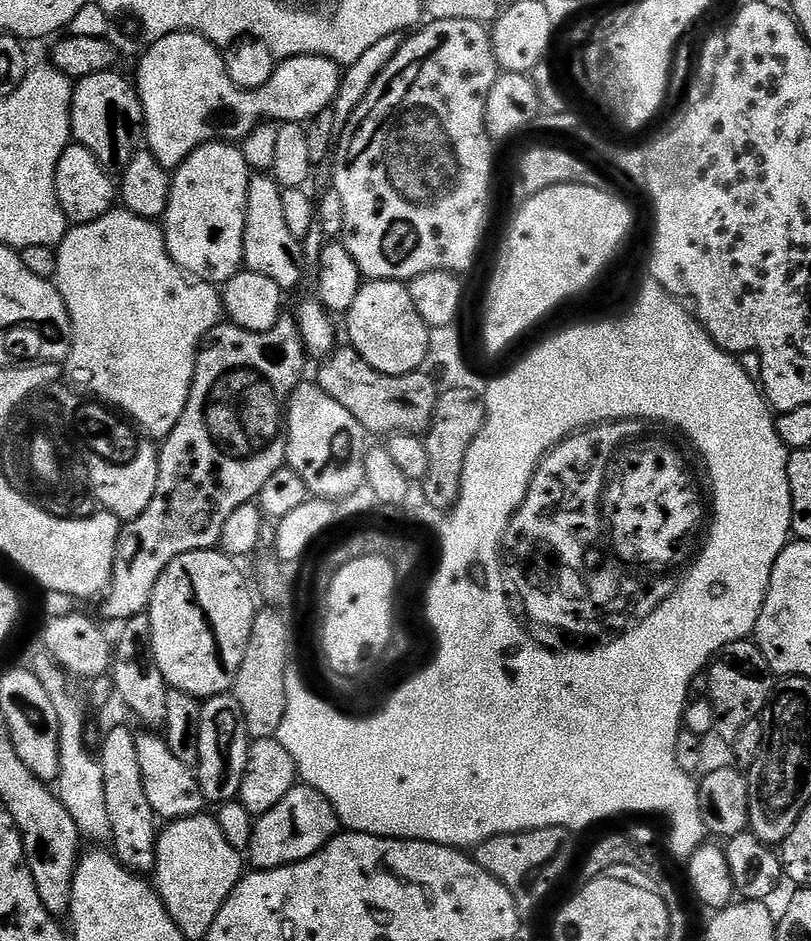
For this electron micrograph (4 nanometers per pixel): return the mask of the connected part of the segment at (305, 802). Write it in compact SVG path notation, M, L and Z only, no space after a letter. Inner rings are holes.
M297 786L252 826L252 841L246 849L247 859L256 870L281 868L302 862L327 846L338 835L338 821L332 804L316 788Z

